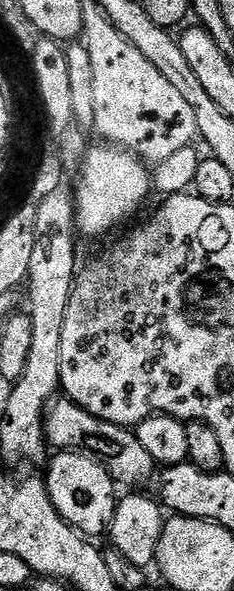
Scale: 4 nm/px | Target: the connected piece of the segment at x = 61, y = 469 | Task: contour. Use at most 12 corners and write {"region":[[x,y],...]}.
{"region":[[59,450],[45,471],[57,514],[88,538],[108,531],[115,479]]}

